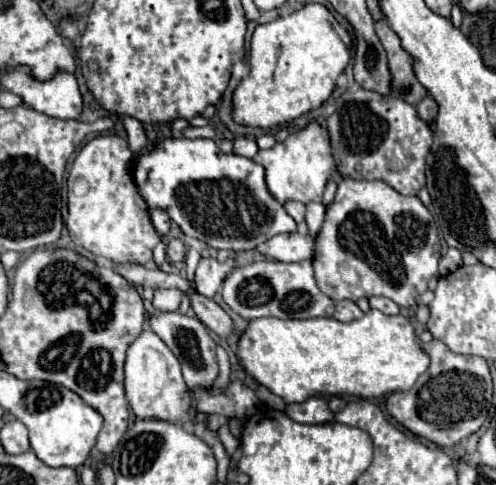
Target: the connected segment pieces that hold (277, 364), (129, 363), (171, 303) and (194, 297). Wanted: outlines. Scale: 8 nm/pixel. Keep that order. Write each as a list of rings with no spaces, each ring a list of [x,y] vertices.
[[[367,311],[361,319],[341,323],[337,319],[275,319],[259,317],[249,321],[239,343],[237,359],[241,369],[251,375],[259,385],[281,397],[285,403],[303,403],[311,395],[355,395],[355,397],[381,397],[393,391],[409,391],[417,377],[427,371],[429,357],[421,345],[415,343],[415,331],[403,315],[383,315],[381,311]]]
[[[145,329],[129,345],[125,359],[125,395],[133,413],[141,419],[159,419],[179,425],[191,423],[191,391],[181,375],[181,363],[151,329]]]
[[[157,289],[153,297],[153,307],[157,311],[177,311],[183,293],[179,289]]]
[[[193,291],[189,295],[191,299],[191,307],[195,311],[195,315],[211,329],[215,331],[219,337],[227,337],[231,331],[233,331],[233,321],[231,317],[213,301],[213,299],[207,299],[203,295],[199,295],[197,291]]]

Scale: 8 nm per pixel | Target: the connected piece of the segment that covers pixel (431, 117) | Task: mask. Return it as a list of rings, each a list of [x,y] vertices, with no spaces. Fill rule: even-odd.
[[[427,95],[427,97],[417,105],[417,113],[419,113],[419,117],[421,117],[425,123],[429,123],[429,125],[435,123],[435,119],[437,119],[437,111],[439,111],[439,107],[437,107],[435,99],[431,99],[431,95]]]

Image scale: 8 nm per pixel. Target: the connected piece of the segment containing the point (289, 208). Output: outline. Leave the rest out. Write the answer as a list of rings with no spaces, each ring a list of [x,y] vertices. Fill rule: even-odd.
[[[289,201],[284,204],[284,209],[296,221],[296,223],[304,221],[306,206],[303,203]]]

